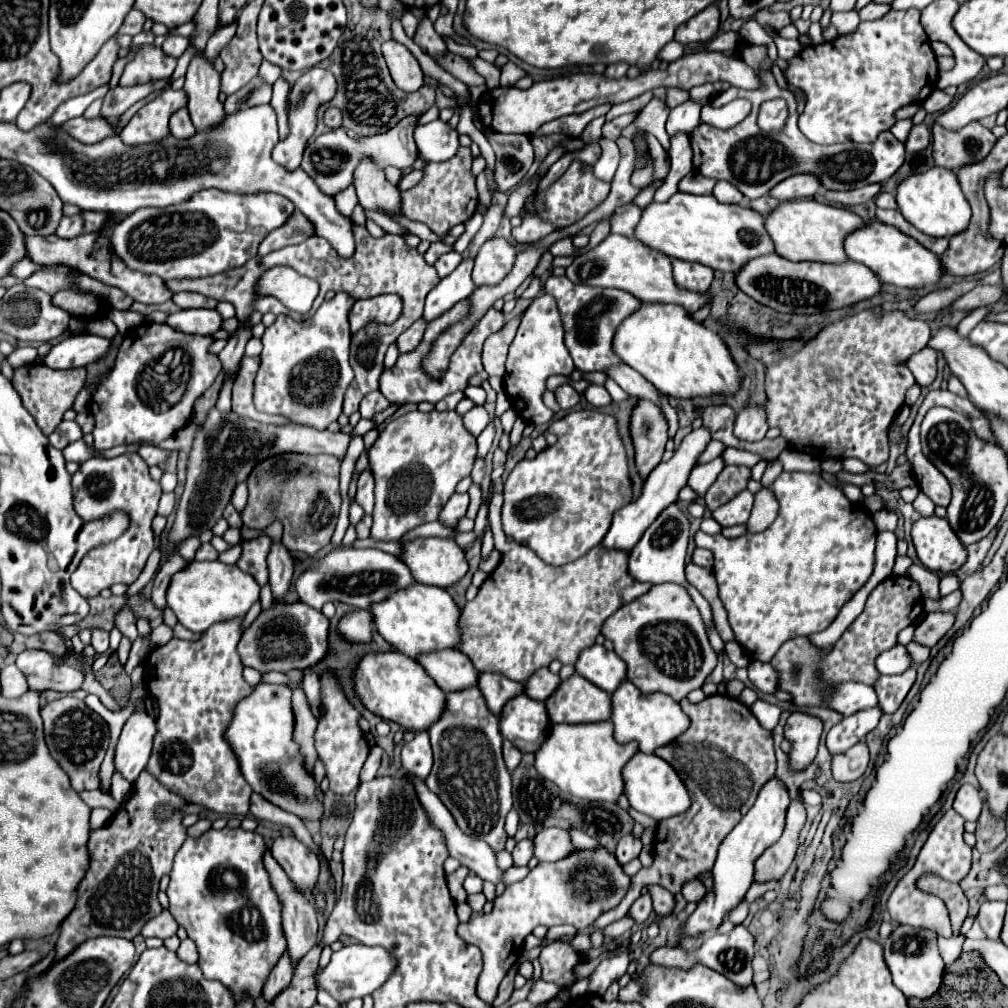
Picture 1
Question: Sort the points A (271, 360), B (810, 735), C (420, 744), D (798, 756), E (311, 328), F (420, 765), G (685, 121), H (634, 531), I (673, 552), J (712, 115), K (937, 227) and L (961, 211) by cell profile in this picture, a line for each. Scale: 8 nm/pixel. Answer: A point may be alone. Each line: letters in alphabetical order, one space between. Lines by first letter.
A E
B D
C F
G
H
I
J
K L

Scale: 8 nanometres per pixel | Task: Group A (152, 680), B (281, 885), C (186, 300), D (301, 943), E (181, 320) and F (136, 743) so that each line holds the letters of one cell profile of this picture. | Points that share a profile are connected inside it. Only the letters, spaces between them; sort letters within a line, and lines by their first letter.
A
B D
C
E
F

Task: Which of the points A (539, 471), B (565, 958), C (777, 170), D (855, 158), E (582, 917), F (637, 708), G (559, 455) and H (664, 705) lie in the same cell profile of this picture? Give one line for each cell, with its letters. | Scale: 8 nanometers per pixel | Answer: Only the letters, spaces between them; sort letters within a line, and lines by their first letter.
A G
B
C D
E
F H

